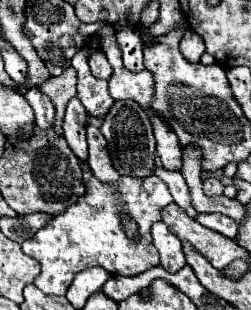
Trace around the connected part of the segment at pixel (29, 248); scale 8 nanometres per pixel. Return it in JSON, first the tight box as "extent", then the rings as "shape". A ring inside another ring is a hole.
{"extent":[21,176,173,294],"shape":[[[95,176],[87,182],[87,192],[65,212],[53,216],[33,238],[21,244],[23,252],[37,258],[41,274],[35,284],[45,294],[65,294],[77,272],[91,266],[101,266],[109,274],[137,276],[153,266],[159,266],[159,252],[151,240],[151,226],[161,222],[161,210],[173,202],[173,196],[163,180],[149,176],[145,180],[121,178],[117,184],[101,184]],[[123,216],[137,222],[139,238],[129,238],[123,230]]]}

